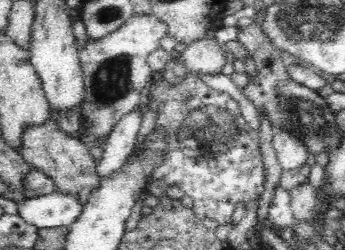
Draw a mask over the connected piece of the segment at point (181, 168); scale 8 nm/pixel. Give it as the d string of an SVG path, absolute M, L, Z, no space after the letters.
M187 72L182 83L174 87L166 85L164 79L154 85L148 107L158 109L156 125L166 129L170 149L168 155L162 153L152 179L176 186L184 196L192 197L192 212L199 220L234 224L236 207L260 196L266 179L258 132L241 115L239 102L227 93L212 88L208 91L198 75Z

